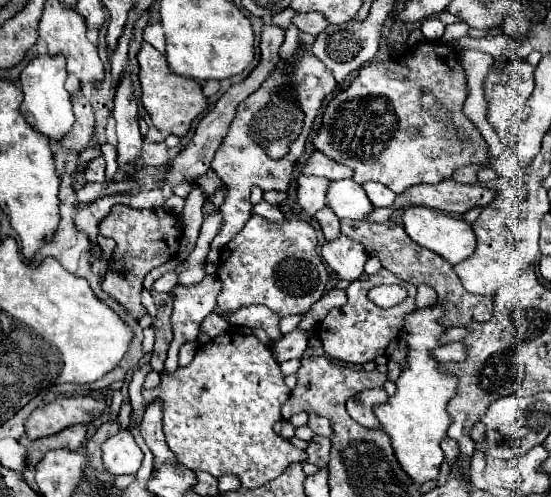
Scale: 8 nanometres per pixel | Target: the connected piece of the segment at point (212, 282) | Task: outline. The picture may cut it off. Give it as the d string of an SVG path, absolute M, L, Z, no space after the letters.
M206 275L200 283L194 285L174 285L174 311L172 311L172 329L174 339L168 349L166 369L172 371L178 367L178 349L188 339L198 337L200 323L214 311L216 297L222 291L222 283L216 275Z

